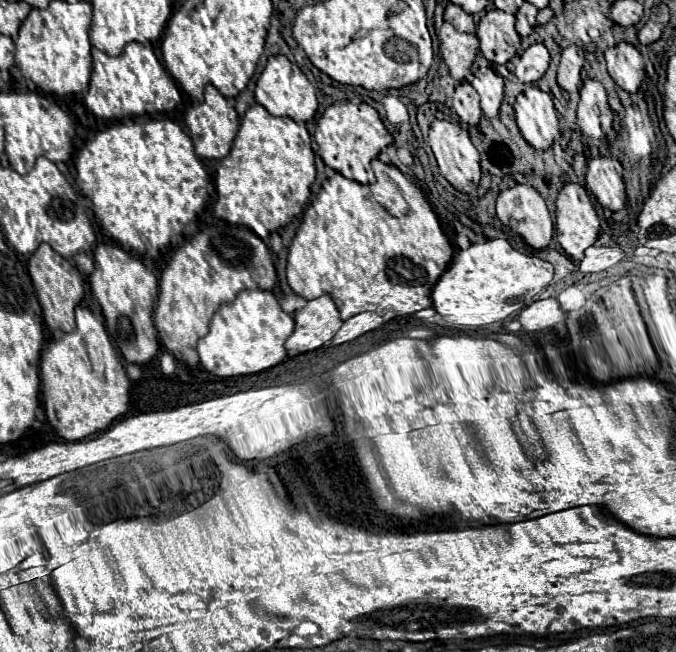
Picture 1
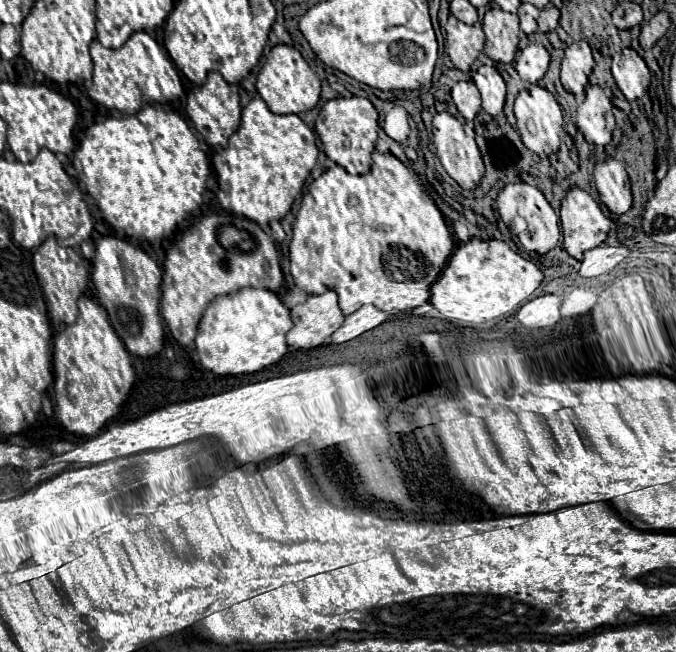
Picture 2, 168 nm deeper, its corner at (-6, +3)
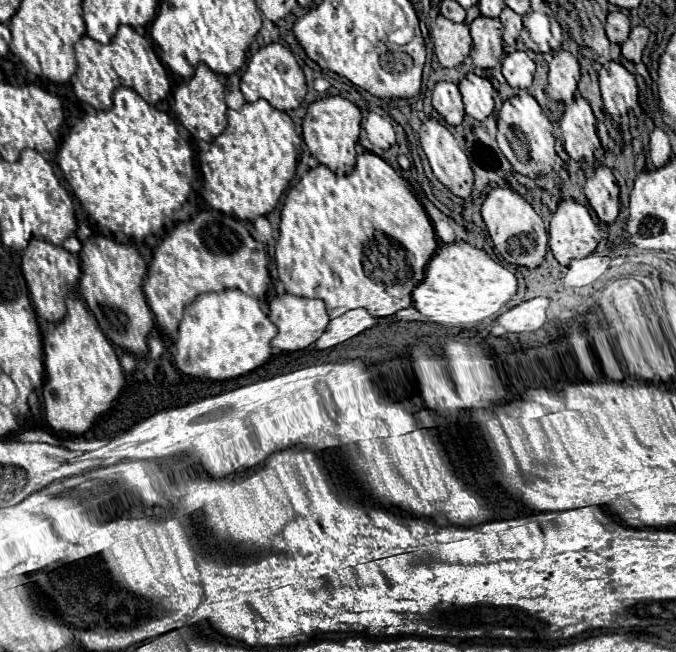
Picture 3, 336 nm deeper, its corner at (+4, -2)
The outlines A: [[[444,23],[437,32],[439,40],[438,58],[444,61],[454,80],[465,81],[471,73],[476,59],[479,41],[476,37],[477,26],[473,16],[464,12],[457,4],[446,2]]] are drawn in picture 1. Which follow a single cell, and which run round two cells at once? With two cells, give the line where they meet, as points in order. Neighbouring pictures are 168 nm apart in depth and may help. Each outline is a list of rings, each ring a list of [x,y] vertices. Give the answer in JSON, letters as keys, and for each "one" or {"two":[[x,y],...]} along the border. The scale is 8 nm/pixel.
{"A":{"two":[[445,22],[447,21],[458,31],[474,33]]}}

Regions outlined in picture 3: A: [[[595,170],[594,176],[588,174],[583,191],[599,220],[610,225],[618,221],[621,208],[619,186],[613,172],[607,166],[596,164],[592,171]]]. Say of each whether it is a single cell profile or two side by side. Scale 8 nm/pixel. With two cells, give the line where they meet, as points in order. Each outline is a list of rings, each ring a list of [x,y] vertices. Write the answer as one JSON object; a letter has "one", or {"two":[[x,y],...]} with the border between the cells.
{"A":"one"}

